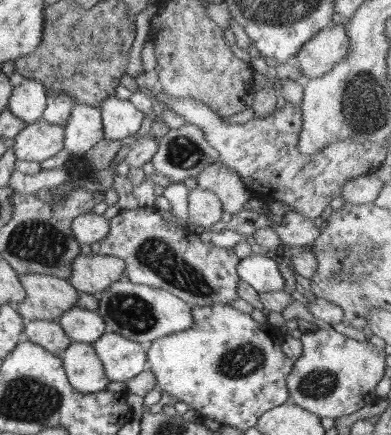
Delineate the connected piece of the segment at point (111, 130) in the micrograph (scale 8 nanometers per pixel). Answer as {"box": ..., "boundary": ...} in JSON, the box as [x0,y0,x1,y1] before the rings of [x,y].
{"box":[100,97,145,140],"boundary":[[[109,97],[100,105],[104,139],[122,140],[136,134],[145,114],[129,100]]]}

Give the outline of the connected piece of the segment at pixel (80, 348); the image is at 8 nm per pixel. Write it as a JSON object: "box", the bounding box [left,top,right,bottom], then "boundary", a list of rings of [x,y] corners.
{"box":[61,341,111,394],"boundary":[[[73,341],[61,356],[69,383],[84,394],[100,392],[111,381],[93,345]]]}

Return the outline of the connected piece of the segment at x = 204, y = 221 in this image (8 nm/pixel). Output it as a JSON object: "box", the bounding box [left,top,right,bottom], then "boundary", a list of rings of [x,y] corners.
{"box":[188,186,222,229],"boundary":[[[198,186],[188,193],[188,223],[203,226],[206,229],[215,228],[220,223],[222,212],[221,200],[211,190]]]}

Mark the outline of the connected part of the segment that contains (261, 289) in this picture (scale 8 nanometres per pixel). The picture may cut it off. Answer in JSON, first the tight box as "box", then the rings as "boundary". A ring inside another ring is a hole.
{"box":[237,254,284,293],"boundary":[[[251,254],[240,259],[237,273],[258,293],[282,291],[284,288],[284,278],[278,269],[278,263],[267,255]]]}

